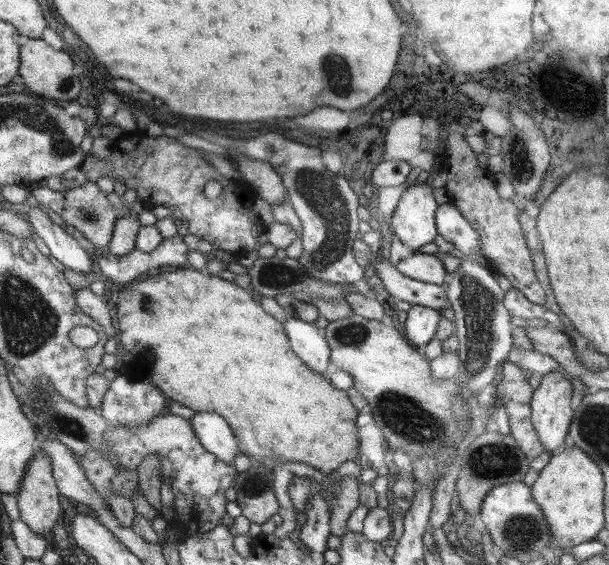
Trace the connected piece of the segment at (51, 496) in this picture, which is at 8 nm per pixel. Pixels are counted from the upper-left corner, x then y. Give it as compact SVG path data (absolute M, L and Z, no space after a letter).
M40 451L40 453L36 453L36 457L32 457L32 460L28 461L28 469L27 473L24 473L23 485L17 494L19 518L30 529L36 531L38 535L44 536L54 529L54 526L60 524L63 518L64 514L63 509L60 507L59 495L58 483L56 483L54 471L52 471L52 459L44 451Z

